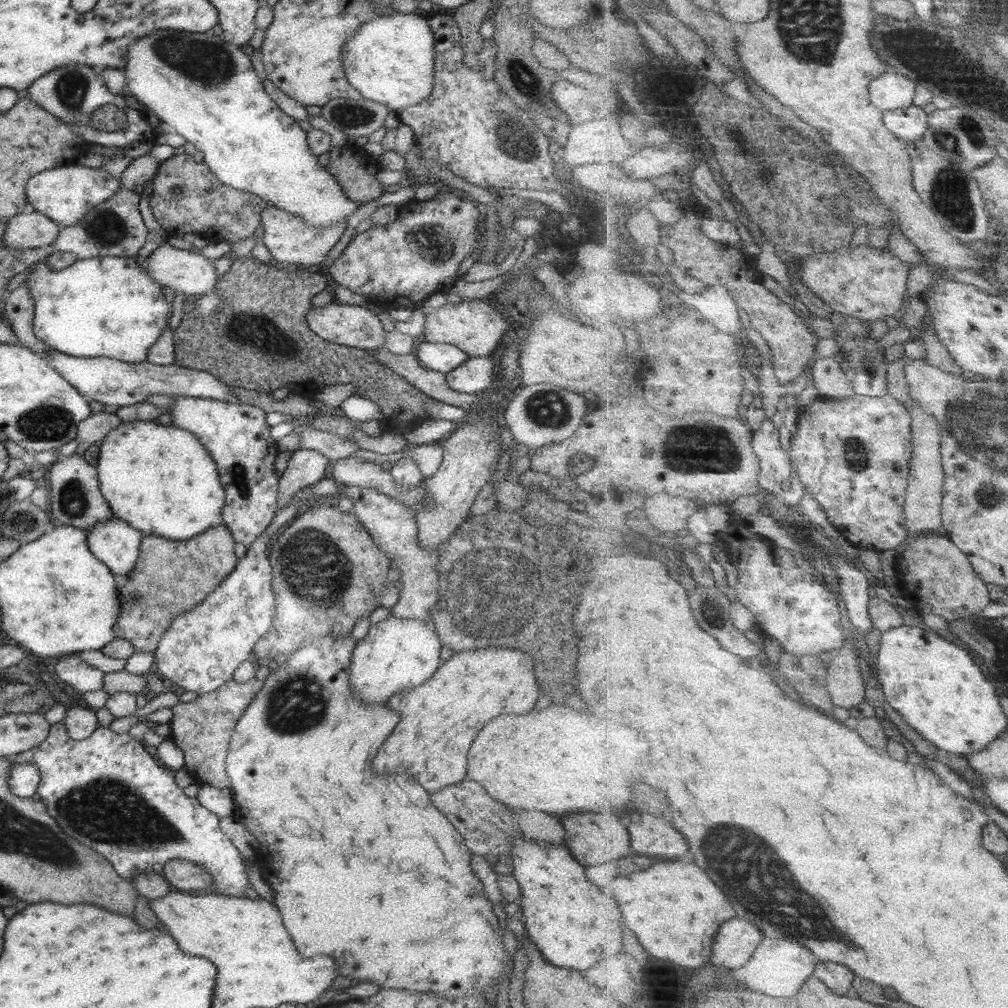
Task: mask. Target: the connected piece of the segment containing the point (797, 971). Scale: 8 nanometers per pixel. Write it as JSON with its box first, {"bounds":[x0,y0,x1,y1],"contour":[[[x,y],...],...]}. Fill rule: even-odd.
{"bounds":[732,937,821,998],"contour":[[[765,937],[752,959],[739,969],[732,969],[732,977],[738,982],[743,982],[749,990],[755,992],[763,992],[769,996],[781,996],[781,998],[791,998],[797,996],[802,986],[809,980],[809,977],[814,974],[817,963],[821,961],[809,948],[783,938]],[[759,964],[769,970],[759,970]]]}

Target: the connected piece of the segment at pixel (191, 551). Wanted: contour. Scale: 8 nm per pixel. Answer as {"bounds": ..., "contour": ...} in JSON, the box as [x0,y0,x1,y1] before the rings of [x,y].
{"bounds":[112,525,238,654],"contour":[[[224,525],[208,528],[189,540],[167,540],[153,534],[143,536],[137,560],[126,576],[125,585],[117,589],[123,604],[119,604],[119,612],[112,626],[114,636],[130,642],[134,652],[154,654],[169,623],[176,616],[197,606],[234,569],[238,561],[234,555],[234,546],[235,542]]]}

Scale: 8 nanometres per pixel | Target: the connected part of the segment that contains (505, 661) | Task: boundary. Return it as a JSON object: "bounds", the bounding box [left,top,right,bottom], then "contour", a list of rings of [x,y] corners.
{"bounds":[371,646,539,794],"contour":[[[497,646],[453,653],[425,684],[389,698],[387,708],[399,716],[399,722],[377,750],[371,772],[381,776],[387,766],[387,774],[411,774],[428,794],[463,781],[467,750],[475,734],[503,712],[527,714],[539,696],[533,662],[527,654]]]}

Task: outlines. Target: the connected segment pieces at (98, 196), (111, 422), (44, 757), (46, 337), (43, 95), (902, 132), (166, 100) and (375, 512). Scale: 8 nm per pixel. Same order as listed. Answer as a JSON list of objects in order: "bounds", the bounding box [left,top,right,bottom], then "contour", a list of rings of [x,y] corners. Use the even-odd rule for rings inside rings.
[{"bounds":[25,163,119,230],"contour":[[[73,163],[64,167],[45,169],[30,176],[25,184],[25,200],[27,205],[33,207],[39,214],[45,215],[61,230],[70,225],[77,225],[91,208],[109,200],[119,188],[118,179],[113,178],[103,169],[93,169]]]},{"bounds":[73,413,122,454],"contour":[[[97,413],[95,415],[89,415],[85,420],[82,420],[76,428],[77,441],[76,448],[73,454],[81,454],[83,450],[87,450],[91,444],[103,440],[107,433],[122,422],[113,413]]]},{"bounds":[13,722,250,897],"contour":[[[62,722],[53,723],[48,732],[48,736],[41,744],[29,750],[13,755],[14,763],[33,763],[38,768],[40,781],[38,782],[35,794],[39,796],[39,802],[45,806],[46,813],[55,820],[57,826],[67,835],[76,840],[79,844],[93,849],[98,855],[110,862],[112,869],[125,880],[130,880],[133,873],[146,872],[162,874],[162,866],[171,859],[185,859],[194,862],[206,869],[207,874],[212,876],[212,888],[219,890],[221,895],[243,897],[245,890],[250,887],[244,862],[239,851],[231,844],[231,841],[221,832],[218,816],[208,812],[199,805],[195,797],[187,797],[183,789],[177,787],[173,781],[173,776],[169,774],[169,769],[157,764],[155,760],[143,749],[139,740],[133,739],[127,733],[115,734],[109,728],[98,727],[88,738],[84,740],[70,740],[67,737],[65,726]]]},{"bounds":[24,257,171,363],"contour":[[[135,257],[78,259],[61,270],[53,270],[44,260],[38,261],[30,267],[24,286],[33,305],[33,334],[51,349],[75,358],[105,357],[126,363],[141,362],[145,360],[147,348],[162,334],[171,314],[161,288],[139,267]]]},{"bounds":[27,64,153,149],"contour":[[[66,64],[61,68],[54,68],[53,72],[44,74],[34,80],[27,88],[27,97],[37,106],[44,109],[52,116],[56,117],[67,126],[71,126],[70,131],[76,134],[78,138],[85,140],[87,144],[96,144],[104,147],[118,147],[122,149],[127,144],[133,142],[153,142],[153,128],[143,120],[139,110],[131,109],[125,104],[124,97],[111,94],[105,88],[103,77],[97,69],[93,69],[84,64]],[[104,105],[118,106],[124,113],[127,119],[126,125],[122,130],[117,130],[114,133],[105,133],[97,130],[90,123],[90,116],[94,110]]]},{"bounds":[884,104,930,143],"contour":[[[914,104],[903,109],[885,111],[884,123],[895,136],[906,143],[923,139],[930,127],[927,112]]]},{"bounds":[123,30,358,229],"contour":[[[159,30],[159,32],[153,32],[149,36],[145,36],[145,38],[134,40],[134,43],[129,45],[128,52],[126,52],[126,65],[123,70],[128,94],[133,95],[143,106],[145,105],[146,108],[151,110],[167,129],[179,134],[179,136],[183,136],[187,142],[193,144],[195,150],[201,152],[202,162],[208,166],[208,169],[215,175],[215,178],[228,188],[249,192],[265,201],[266,205],[281,208],[281,210],[299,217],[307,227],[313,229],[329,227],[330,225],[339,223],[339,221],[343,221],[343,219],[347,220],[358,208],[355,203],[350,202],[345,197],[345,194],[341,192],[336,178],[327,168],[325,169],[317,163],[317,157],[311,154],[307,146],[306,132],[297,125],[295,119],[281,112],[273,100],[269,98],[269,95],[262,87],[262,82],[259,81],[253,71],[253,67],[251,67],[249,57],[241,51],[240,47],[229,44],[220,36],[211,35],[211,33],[207,36],[207,34],[187,34],[187,32]]]},{"bounds":[345,486,438,625],"contour":[[[345,486],[345,496],[352,501],[353,515],[369,533],[373,544],[388,558],[389,565],[398,573],[400,587],[397,602],[390,608],[390,615],[411,618],[430,625],[430,611],[438,599],[438,551],[424,549],[418,543],[418,526],[414,512],[400,502],[377,492],[375,489]]]}]

